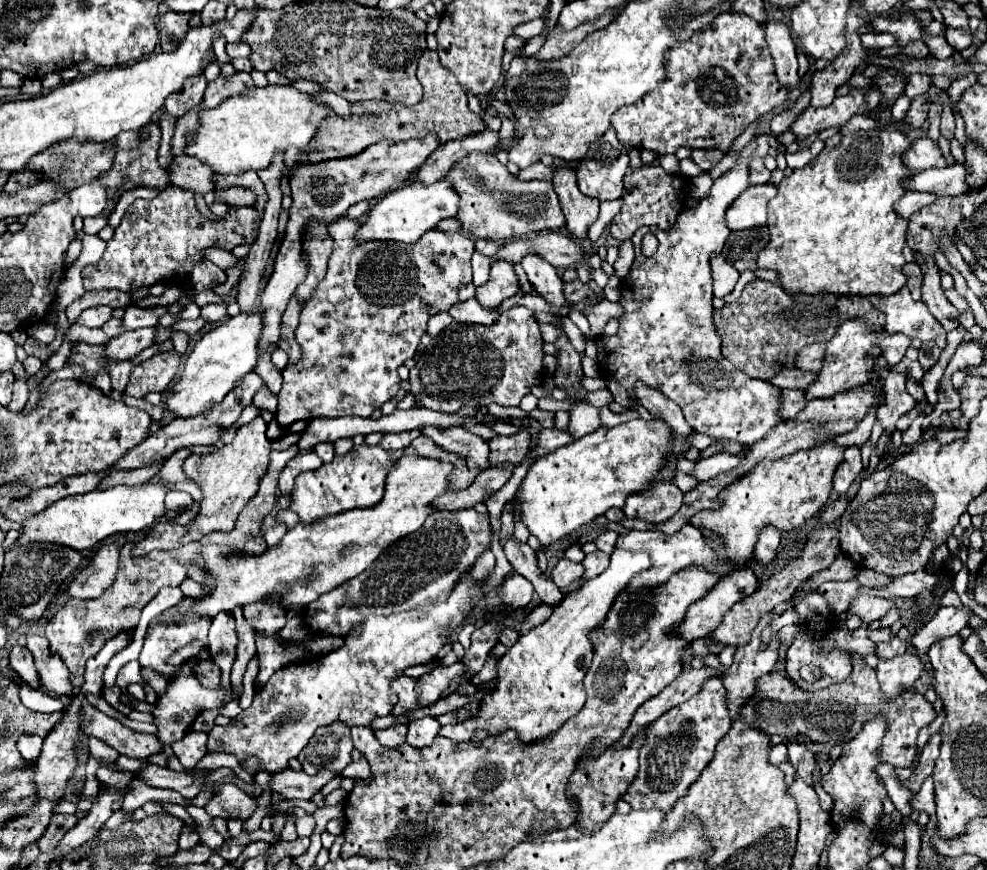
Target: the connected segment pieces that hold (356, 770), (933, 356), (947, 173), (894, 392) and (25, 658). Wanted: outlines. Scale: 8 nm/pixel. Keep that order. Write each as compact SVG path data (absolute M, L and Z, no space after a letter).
M353 751L353 761L351 761L351 765L341 771L341 775L343 775L343 777L349 777L349 779L367 779L369 773L371 773L371 771L369 771L369 765L367 765L365 757L363 757L361 753L357 753L357 751Z
M925 345L919 349L919 363L921 363L923 371L929 371L937 359L939 359L939 349L935 349L935 353L933 353L933 349L929 349Z
M955 163L945 169L925 169L917 173L909 183L913 191L929 191L935 195L961 195L967 193L969 185L965 185L965 165Z
M879 369L879 375L883 377L883 393L885 393L885 405L877 409L877 419L881 419L885 431L895 431L895 423L901 415L911 411L917 401L907 393L905 389L905 375L889 369Z
M21 645L11 647L11 651L9 651L9 665L31 687L35 687L35 689L39 687L37 671L35 671L35 665L33 665L33 655L31 655L31 651L27 647L21 647Z

